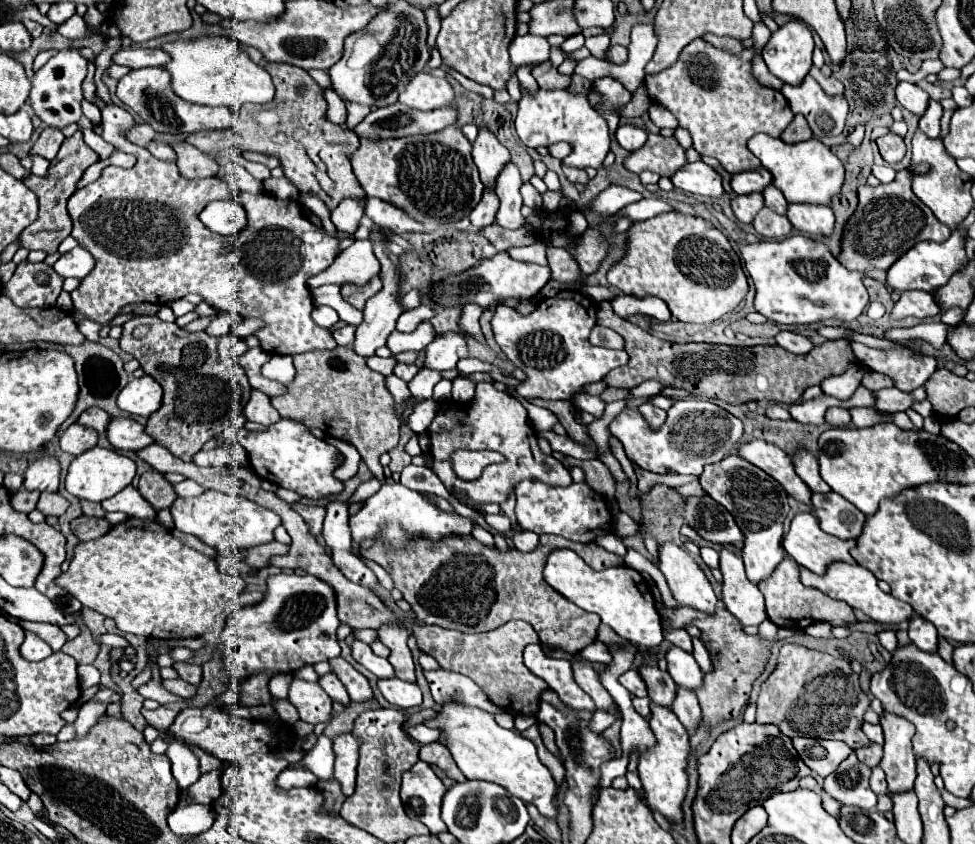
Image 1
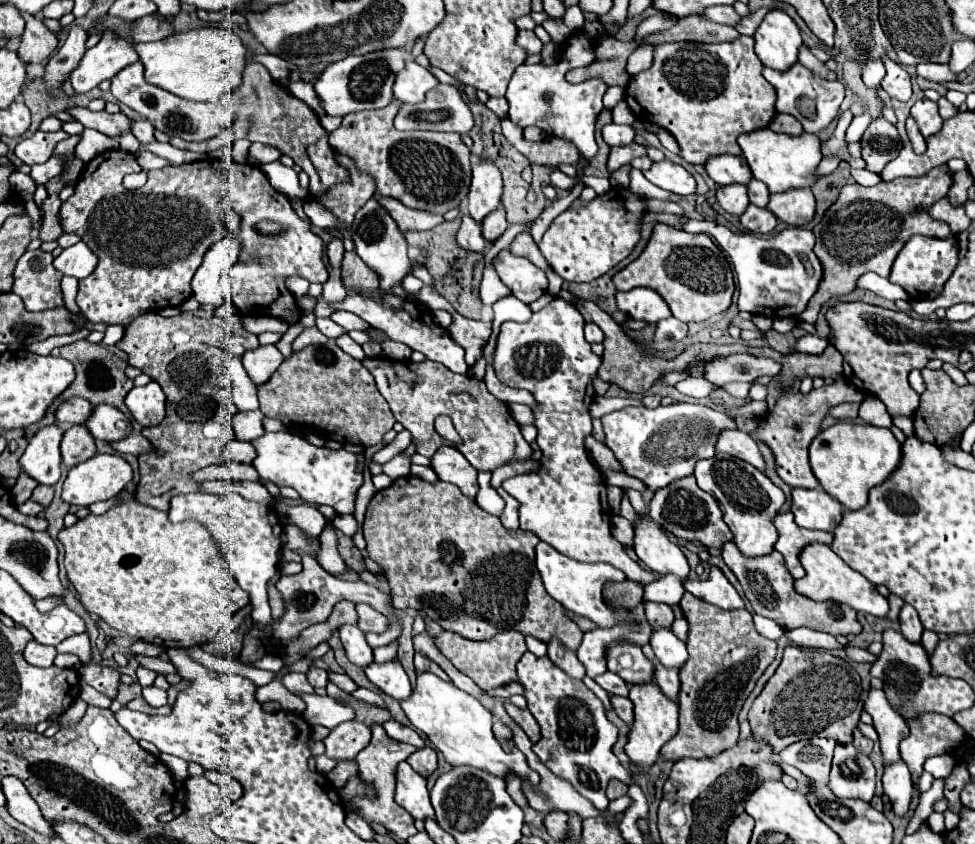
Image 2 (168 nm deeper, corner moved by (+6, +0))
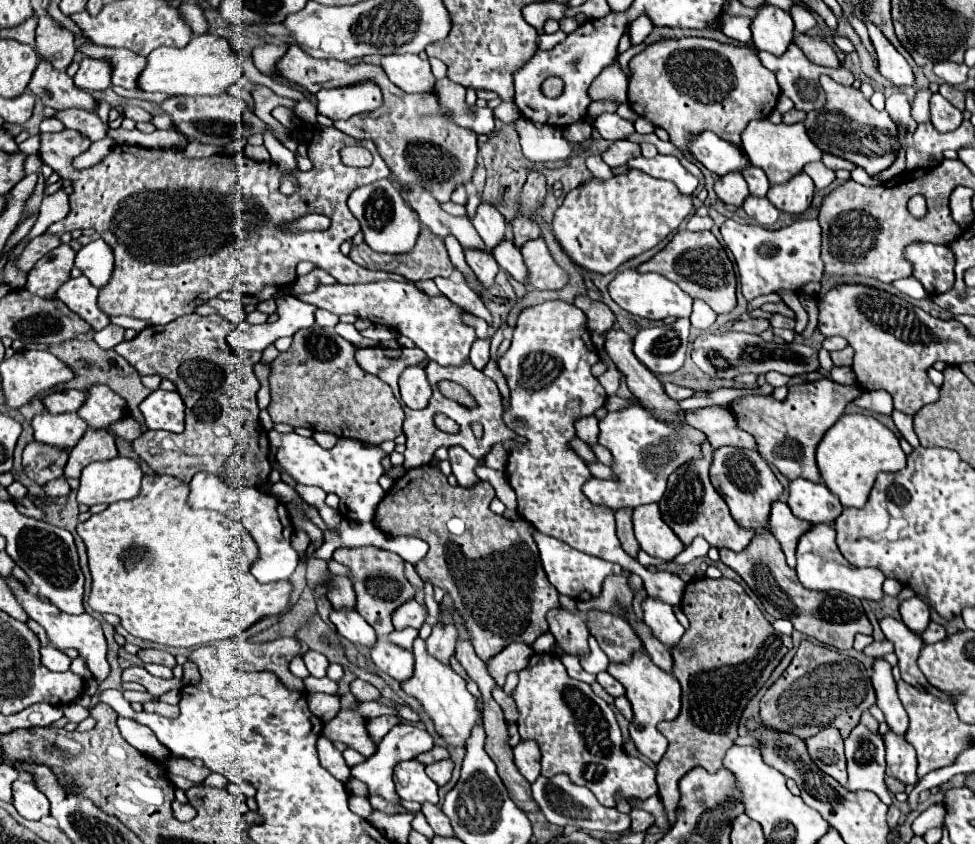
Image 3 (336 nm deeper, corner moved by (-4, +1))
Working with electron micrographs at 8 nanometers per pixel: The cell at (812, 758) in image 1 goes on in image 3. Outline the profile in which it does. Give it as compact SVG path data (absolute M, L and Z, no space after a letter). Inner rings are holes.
M824 728L816 736L806 740L810 758L818 764L822 772L838 780L842 786L848 782L846 772L846 758L844 758L844 744L842 736L836 728Z

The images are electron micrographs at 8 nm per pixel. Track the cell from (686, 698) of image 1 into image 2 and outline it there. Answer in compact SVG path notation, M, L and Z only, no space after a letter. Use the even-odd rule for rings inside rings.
M656 663L656 673L654 673L656 685L662 689L666 697L672 697L674 703L678 703L678 693L680 693L680 675L678 669L666 669L660 663Z

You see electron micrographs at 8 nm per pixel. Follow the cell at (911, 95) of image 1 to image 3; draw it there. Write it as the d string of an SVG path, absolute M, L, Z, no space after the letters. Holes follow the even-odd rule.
M860 18L860 20L868 28L870 42L878 56L880 74L884 78L888 78L894 86L910 86L914 82L914 74L912 74L912 68L906 62L906 58L902 54L898 54L898 50L886 40L886 36L880 32L880 28L876 28L872 22L868 22L864 18Z

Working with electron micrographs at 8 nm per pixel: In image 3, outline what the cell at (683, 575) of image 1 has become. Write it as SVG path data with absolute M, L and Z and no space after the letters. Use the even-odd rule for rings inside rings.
M644 504L632 510L632 526L642 550L650 556L672 560L684 550L680 538L662 520L658 504Z

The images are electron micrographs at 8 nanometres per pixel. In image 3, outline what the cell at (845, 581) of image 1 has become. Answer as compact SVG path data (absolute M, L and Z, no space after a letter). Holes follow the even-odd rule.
M814 524L808 532L804 532L798 540L798 548L796 548L796 572L798 572L798 580L810 588L810 590L838 590L838 592L846 592L854 598L860 600L882 600L884 592L882 592L882 582L884 582L884 574L878 568L856 568L852 564L848 564L848 560L844 560L844 556L840 554L836 542L834 542L834 528L828 524Z

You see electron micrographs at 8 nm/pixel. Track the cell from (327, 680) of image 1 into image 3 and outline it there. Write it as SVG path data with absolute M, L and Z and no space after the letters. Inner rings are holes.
M308 650L308 652L302 654L302 660L304 660L304 664L306 664L306 668L308 668L308 672L310 672L312 676L316 676L316 678L326 676L328 660L326 660L324 654L314 652L314 650Z

